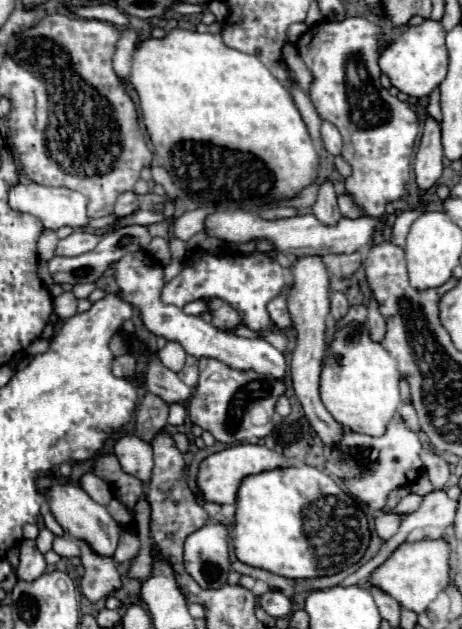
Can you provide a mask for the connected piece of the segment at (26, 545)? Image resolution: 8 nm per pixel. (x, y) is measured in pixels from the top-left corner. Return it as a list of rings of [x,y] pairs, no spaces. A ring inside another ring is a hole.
[[[22,540],[20,548],[20,566],[16,568],[16,574],[20,580],[36,580],[46,572],[46,560],[44,554],[36,548],[34,540]]]

